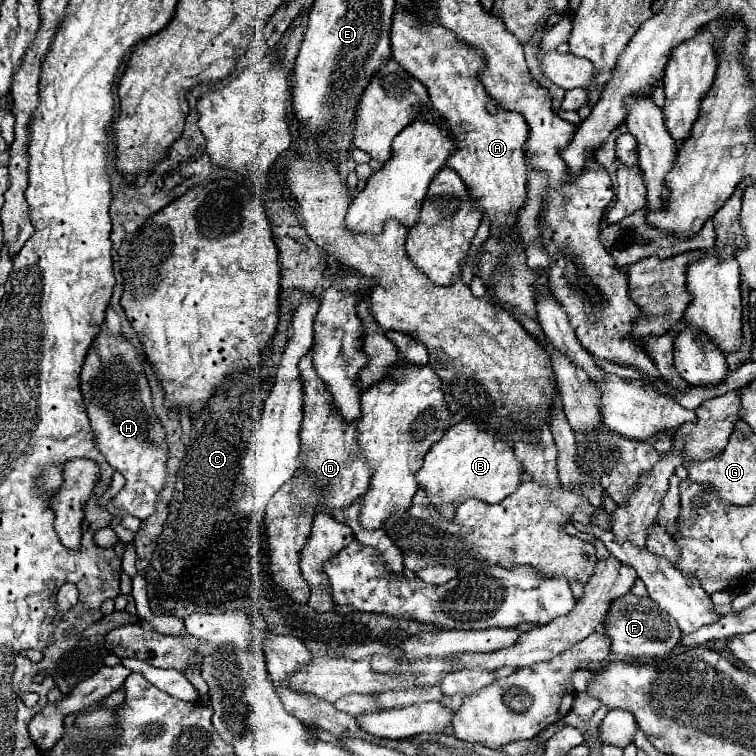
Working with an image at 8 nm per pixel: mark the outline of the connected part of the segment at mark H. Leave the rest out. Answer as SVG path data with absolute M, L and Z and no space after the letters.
M105 328L89 348L81 372L81 392L85 398L91 428L97 436L97 448L107 462L125 476L127 486L113 498L113 503L125 512L145 520L153 514L159 492L165 484L167 442L161 422L151 404L151 392L143 372L143 358L123 336L113 338Z

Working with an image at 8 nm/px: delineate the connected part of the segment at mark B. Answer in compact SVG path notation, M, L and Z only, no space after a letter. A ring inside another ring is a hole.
M459 422L457 426L449 428L425 454L425 462L417 472L417 482L427 492L431 506L447 520L453 520L455 508L469 498L499 504L517 490L521 484L521 474L523 468L507 442L497 440L493 434L477 428L471 422Z

